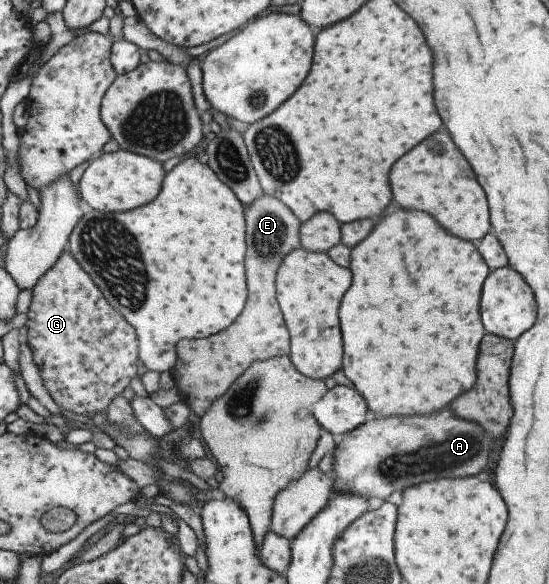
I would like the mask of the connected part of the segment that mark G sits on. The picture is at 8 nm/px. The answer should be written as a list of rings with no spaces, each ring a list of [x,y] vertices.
[[[64,250],[52,268],[31,288],[31,301],[26,314],[26,344],[52,400],[69,412],[88,418],[96,412],[106,412],[110,401],[121,394],[136,375],[136,337],[133,328],[107,303],[68,251]]]

